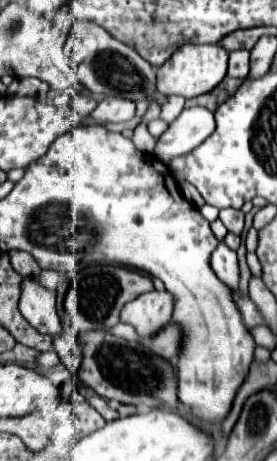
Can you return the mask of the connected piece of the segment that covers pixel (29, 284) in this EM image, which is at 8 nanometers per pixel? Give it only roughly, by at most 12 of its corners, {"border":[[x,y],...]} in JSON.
{"border":[[23,280],[19,310],[41,334],[63,336],[55,292]]}

